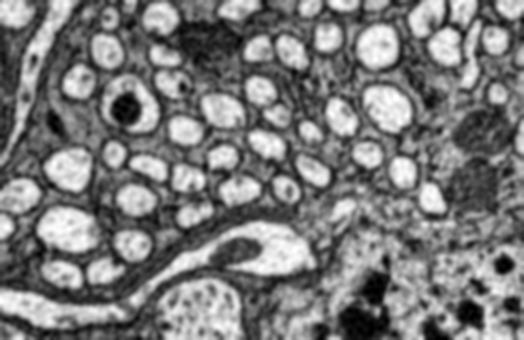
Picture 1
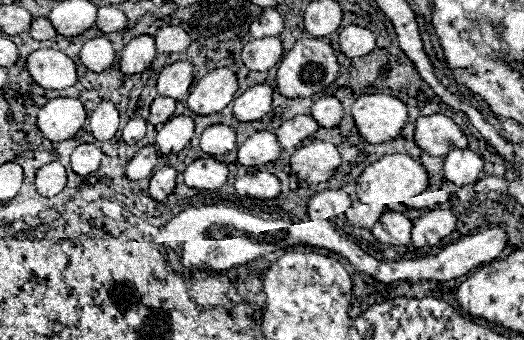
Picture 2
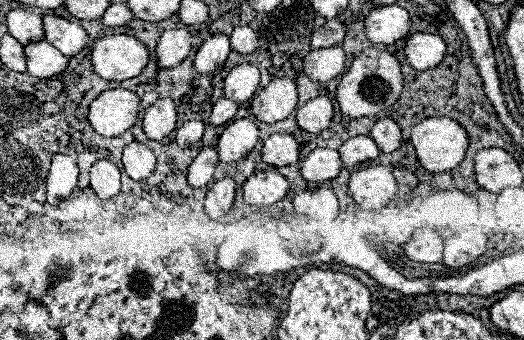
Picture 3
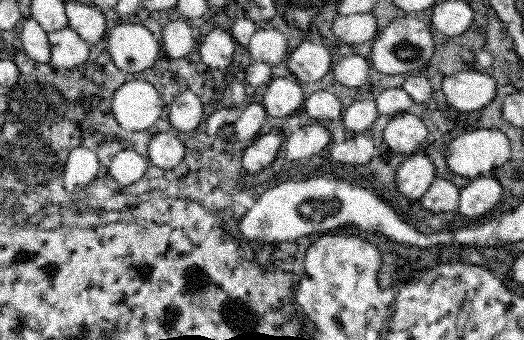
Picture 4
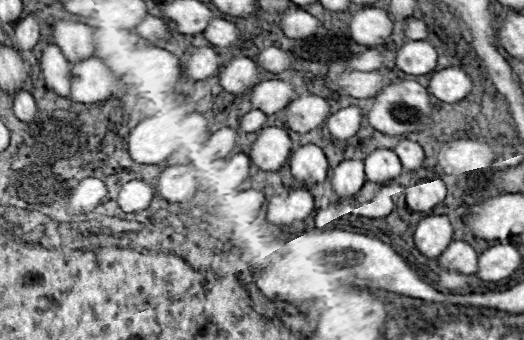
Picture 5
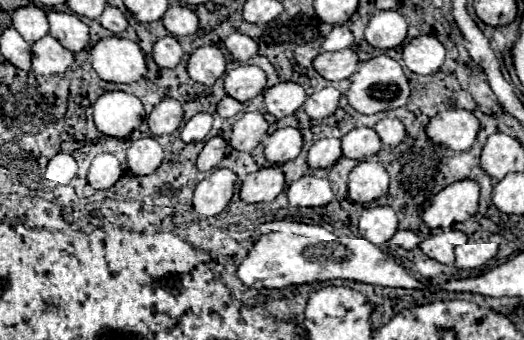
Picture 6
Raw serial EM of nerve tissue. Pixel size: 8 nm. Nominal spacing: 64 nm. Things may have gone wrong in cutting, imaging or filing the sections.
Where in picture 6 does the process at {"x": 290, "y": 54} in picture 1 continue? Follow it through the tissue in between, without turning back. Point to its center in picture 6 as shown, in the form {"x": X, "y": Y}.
{"x": 207, "y": 67}

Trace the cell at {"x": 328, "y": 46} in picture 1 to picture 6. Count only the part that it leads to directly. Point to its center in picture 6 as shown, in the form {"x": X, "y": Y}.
{"x": 168, "y": 52}

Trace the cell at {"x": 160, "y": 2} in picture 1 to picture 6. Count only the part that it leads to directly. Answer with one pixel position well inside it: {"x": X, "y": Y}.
{"x": 336, "y": 3}

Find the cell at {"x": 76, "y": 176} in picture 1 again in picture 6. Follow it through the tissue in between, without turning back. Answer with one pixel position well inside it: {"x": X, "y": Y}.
{"x": 457, "y": 128}

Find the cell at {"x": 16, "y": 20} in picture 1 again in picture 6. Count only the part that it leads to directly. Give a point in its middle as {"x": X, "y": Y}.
{"x": 494, "y": 1}

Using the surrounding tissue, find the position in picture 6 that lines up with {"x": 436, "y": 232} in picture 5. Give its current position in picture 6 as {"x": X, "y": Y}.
{"x": 379, "y": 222}

